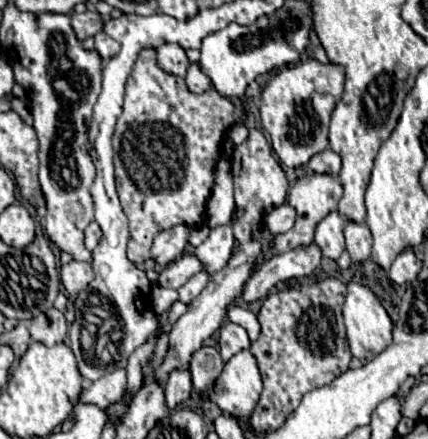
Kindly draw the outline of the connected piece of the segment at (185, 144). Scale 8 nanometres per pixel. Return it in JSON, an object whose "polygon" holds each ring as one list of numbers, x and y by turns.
{"polygon":[[143,49,133,65,133,71,125,87,123,113,117,119,117,129,113,135,113,161,115,161,115,181,119,201,129,219,129,245,127,257,139,265,149,259,149,249,153,237,177,223,199,227,205,223,205,203,213,185,213,165,219,159,219,145,223,135,239,121,235,105,219,97,215,89,201,95,191,93,185,81,165,73,155,59,155,49]]}

